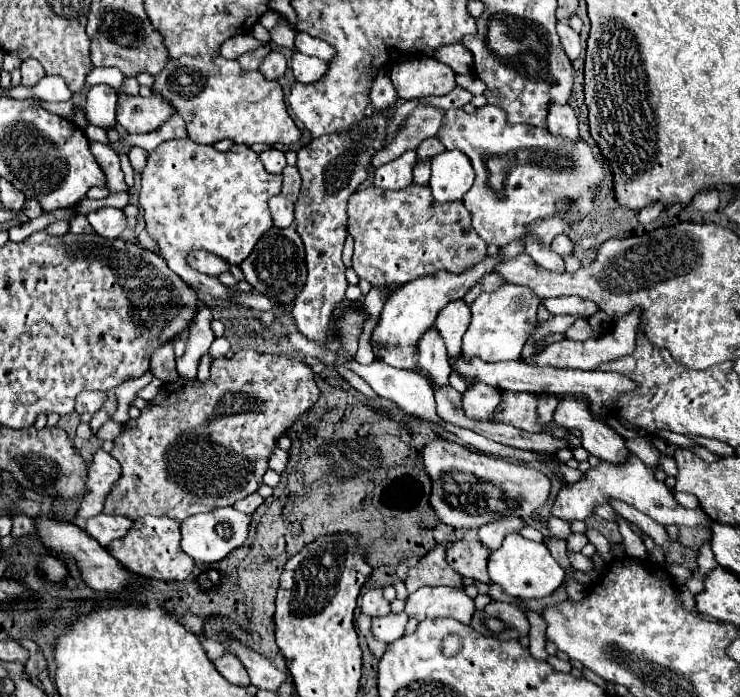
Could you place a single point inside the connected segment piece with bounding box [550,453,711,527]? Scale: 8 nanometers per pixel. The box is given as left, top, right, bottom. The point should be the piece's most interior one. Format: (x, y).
(633, 482)

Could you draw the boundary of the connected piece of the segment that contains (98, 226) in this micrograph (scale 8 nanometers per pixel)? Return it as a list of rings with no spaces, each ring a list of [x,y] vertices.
[[[101,207],[97,211],[91,211],[87,215],[87,219],[99,235],[111,237],[111,239],[119,237],[127,227],[125,213],[121,209],[115,209],[115,207]]]

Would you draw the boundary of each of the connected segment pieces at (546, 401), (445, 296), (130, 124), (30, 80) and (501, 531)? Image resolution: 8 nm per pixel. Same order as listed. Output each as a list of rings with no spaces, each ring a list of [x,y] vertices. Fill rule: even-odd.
[[[547,395],[547,397],[541,397],[539,399],[539,423],[541,425],[547,425],[549,421],[551,421],[551,417],[553,417],[553,411],[555,411],[555,407],[557,407],[557,397],[553,397],[553,395]]]
[[[517,239],[515,243],[507,243],[503,247],[499,247],[497,255],[487,255],[487,259],[483,259],[481,263],[477,263],[475,267],[469,267],[467,271],[463,271],[461,275],[451,275],[449,271],[435,271],[433,275],[427,277],[419,277],[413,279],[411,283],[405,283],[399,291],[395,291],[383,311],[381,311],[381,319],[377,323],[377,327],[373,329],[373,339],[381,343],[381,347],[375,347],[375,357],[391,367],[397,369],[413,369],[415,363],[415,345],[421,339],[421,335],[433,327],[439,311],[453,299],[461,299],[485,273],[495,271],[495,267],[503,261],[515,259],[519,255],[525,253],[523,247],[523,239]]]
[[[125,95],[117,99],[117,123],[127,133],[151,133],[175,115],[175,107],[163,95]]]
[[[27,59],[21,63],[21,75],[23,75],[23,85],[25,87],[33,87],[43,75],[43,67],[39,67],[39,63],[35,63],[35,59]]]
[[[509,515],[509,517],[499,519],[497,523],[489,523],[483,529],[479,529],[477,531],[477,539],[481,539],[483,545],[487,545],[489,549],[499,549],[501,543],[503,543],[503,539],[509,533],[515,533],[517,529],[521,529],[523,525],[525,525],[523,519],[519,519],[515,515]]]

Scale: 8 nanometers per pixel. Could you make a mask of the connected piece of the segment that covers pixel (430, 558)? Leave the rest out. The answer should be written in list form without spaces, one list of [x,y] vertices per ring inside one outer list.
[[[437,545],[433,551],[429,551],[425,557],[421,557],[419,563],[407,571],[405,585],[407,585],[409,593],[417,591],[423,585],[463,587],[461,575],[457,575],[445,561],[445,545]]]

